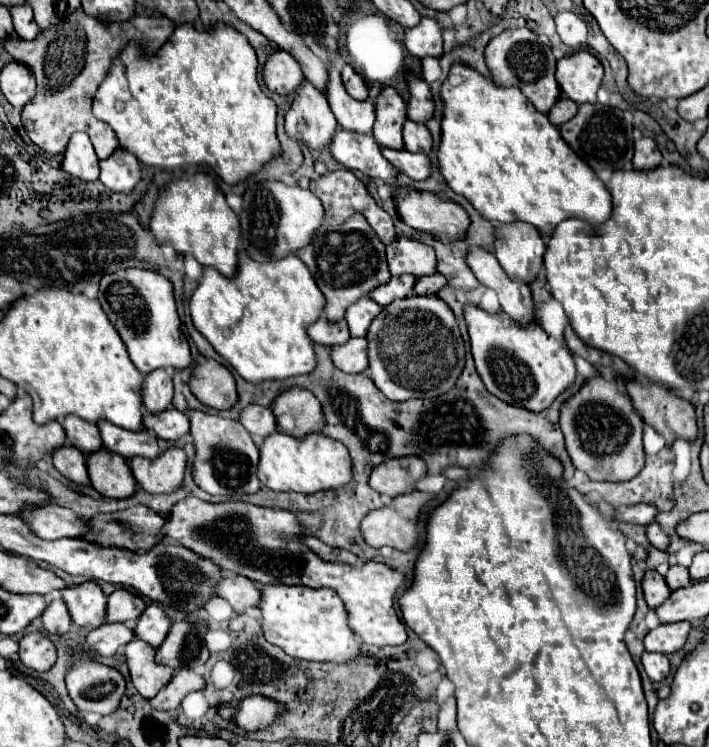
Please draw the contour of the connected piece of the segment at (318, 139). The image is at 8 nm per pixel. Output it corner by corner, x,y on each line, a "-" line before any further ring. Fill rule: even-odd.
302,80
294,102
286,114
286,132
312,150
330,144
338,122
328,106
324,92
318,92
308,80

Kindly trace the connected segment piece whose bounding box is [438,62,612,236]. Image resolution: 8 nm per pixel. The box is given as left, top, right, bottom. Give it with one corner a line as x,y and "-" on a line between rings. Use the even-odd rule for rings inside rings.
454,62
448,78
440,86
442,108
442,138
438,146
438,170
448,186
462,194
474,208
490,222
522,220
536,226
542,234
552,234
556,224
566,218
584,218
588,222
604,222
610,218
612,202
604,182
582,162
570,146
562,140
558,128
550,124
548,116
538,112
518,88
504,88
484,78
474,68

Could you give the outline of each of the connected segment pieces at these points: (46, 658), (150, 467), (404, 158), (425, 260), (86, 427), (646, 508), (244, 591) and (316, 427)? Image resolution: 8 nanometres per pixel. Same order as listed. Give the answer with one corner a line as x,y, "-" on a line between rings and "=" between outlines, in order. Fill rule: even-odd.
32,632
26,634
20,640
20,660
32,670
46,672
54,666
56,662
56,648
54,644
42,634
42,632
=
172,446
158,454
154,460
130,458
130,468
138,486
146,492
172,492
182,484
186,470
186,454
180,448
=
382,148
382,154
386,160
390,160
390,164
394,164
394,168
398,168
398,172
406,174
412,180
426,180
430,174
430,160
426,154
412,154
406,150
390,148
=
400,236
386,246
386,260
392,276
400,276
402,272
412,276
428,276
436,270
434,248
406,236
=
66,416
66,420
62,420
62,428
66,432
66,442
84,454
92,454
102,448
102,438
96,424
78,420
78,416
=
636,504
636,506
630,506
626,514
616,514
618,520
626,520
630,524
642,524
642,526
652,524
656,516
658,516
658,508
654,508
652,504
=
230,576
224,578
222,584
218,584
216,596
228,600
238,614
244,614
248,608
256,608
260,600
260,590
258,584
244,576
=
284,388
272,400
272,412
276,418
276,428
290,436
304,436
310,432
320,432
324,426
324,414
320,402
304,388

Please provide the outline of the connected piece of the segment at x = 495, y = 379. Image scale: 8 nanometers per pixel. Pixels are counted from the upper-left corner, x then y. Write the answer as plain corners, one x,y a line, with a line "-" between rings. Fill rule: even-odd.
466,304
464,318
476,370
488,392
500,400
526,410
542,412
574,382
576,366
570,350
546,334
538,322
530,324
530,328
522,328
520,324
504,326
502,314
484,312
474,304

